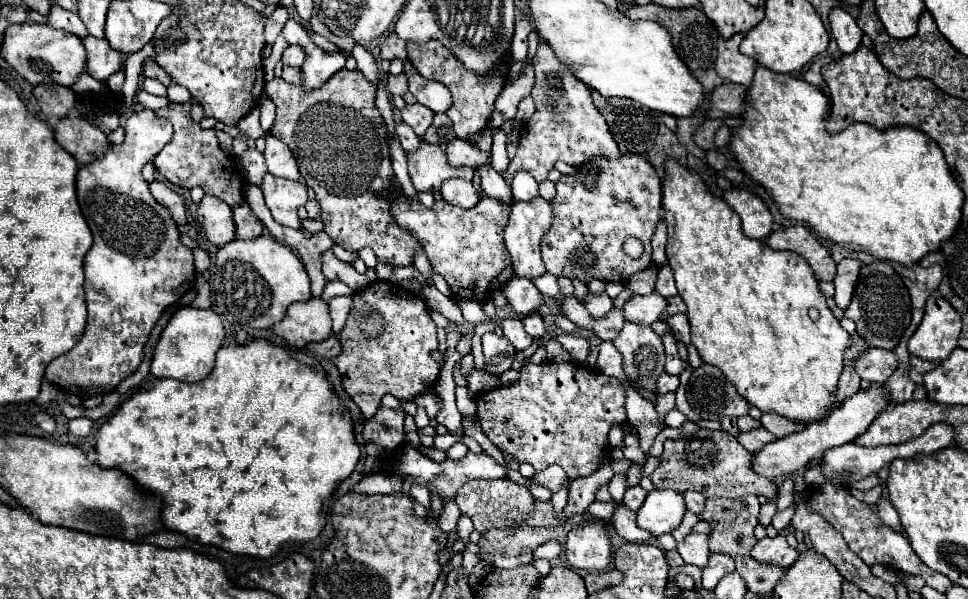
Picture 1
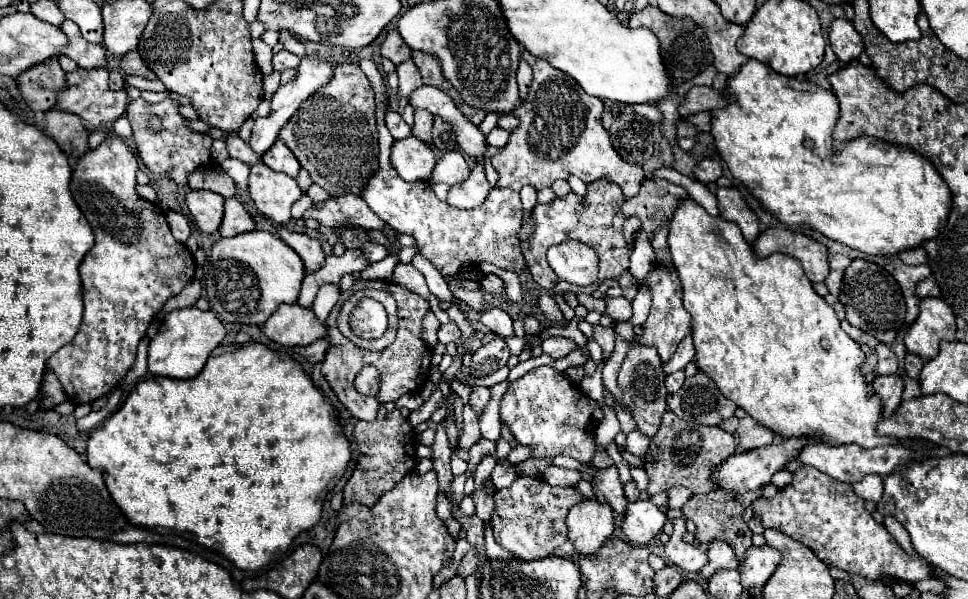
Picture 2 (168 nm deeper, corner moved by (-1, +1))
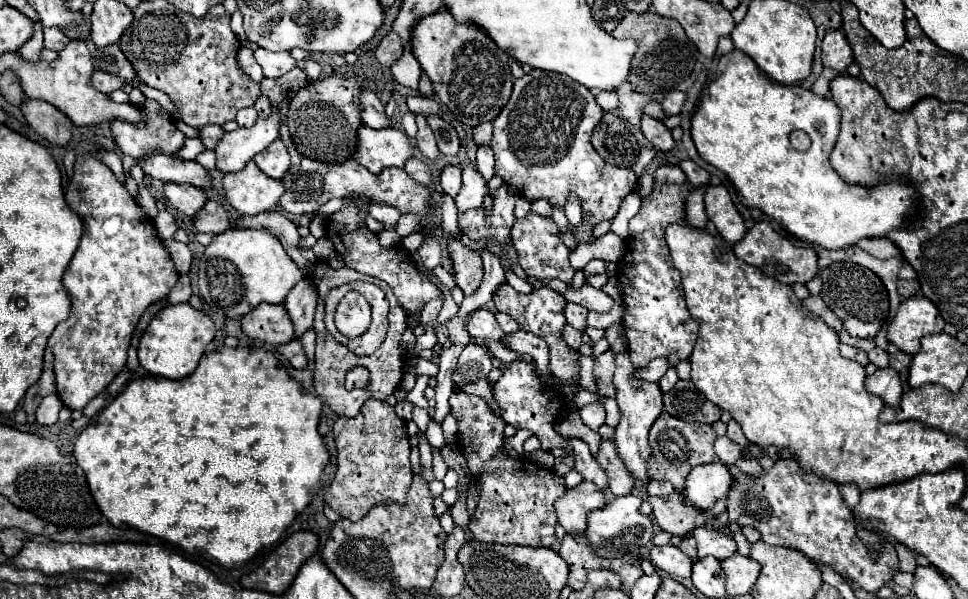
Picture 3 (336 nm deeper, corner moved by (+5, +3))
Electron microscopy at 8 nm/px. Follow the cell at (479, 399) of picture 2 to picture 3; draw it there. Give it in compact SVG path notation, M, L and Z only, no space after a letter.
M451 394L449 398L451 414L457 418L457 434L459 434L459 448L461 454L467 460L469 474L479 484L479 502L475 508L475 514L469 522L469 530L475 536L475 540L483 542L497 542L497 544L517 544L517 546L543 546L551 548L555 544L555 508L553 502L565 494L565 480L563 476L557 476L549 468L539 468L539 464L525 460L525 458L511 458L503 452L503 428L505 424L499 424L499 418L489 410L487 402L473 394Z

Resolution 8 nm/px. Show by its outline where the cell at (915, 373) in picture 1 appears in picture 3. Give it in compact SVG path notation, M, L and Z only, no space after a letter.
M893 350L893 352L889 354L889 366L895 368L897 372L909 368L909 364L911 364L911 356L909 356L909 354L905 354L905 352L901 352L901 350Z

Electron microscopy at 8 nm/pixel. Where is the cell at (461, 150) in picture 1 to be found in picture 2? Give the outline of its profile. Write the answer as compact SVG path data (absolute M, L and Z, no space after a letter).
M451 150L451 152L445 152L441 156L441 160L437 162L437 166L433 168L429 184L433 186L433 184L439 184L439 182L445 182L445 184L453 186L457 182L467 180L469 172L471 170L469 170L465 156L459 150Z

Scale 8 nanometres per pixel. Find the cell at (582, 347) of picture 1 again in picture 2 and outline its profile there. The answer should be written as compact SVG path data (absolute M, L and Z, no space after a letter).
M555 336L555 338L547 338L541 344L543 352L549 354L551 358L563 358L567 354L571 354L573 350L577 350L577 344L571 338L563 338L563 336Z

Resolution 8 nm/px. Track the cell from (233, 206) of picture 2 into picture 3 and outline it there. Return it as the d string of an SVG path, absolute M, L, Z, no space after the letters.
M211 200L205 202L203 210L199 210L195 214L193 224L199 232L211 232L211 234L221 234L231 226L225 208L217 202L211 202Z

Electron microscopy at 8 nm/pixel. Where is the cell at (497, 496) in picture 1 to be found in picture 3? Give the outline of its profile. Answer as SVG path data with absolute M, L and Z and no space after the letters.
M433 418L429 422L429 426L427 426L425 436L427 436L427 440L429 440L429 444L433 448L443 448L445 446L445 438L443 438L443 432L441 432L441 424L437 424Z

